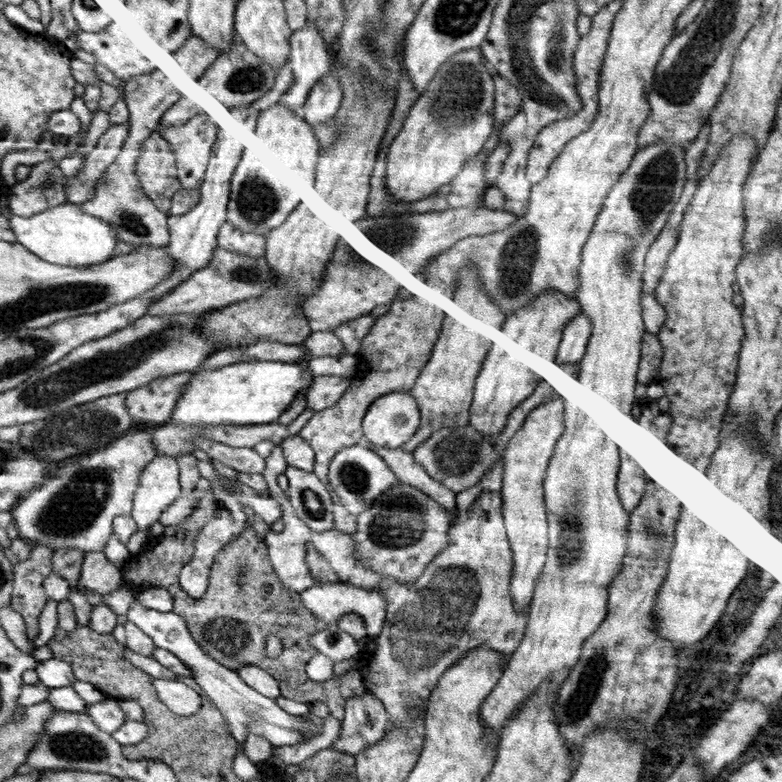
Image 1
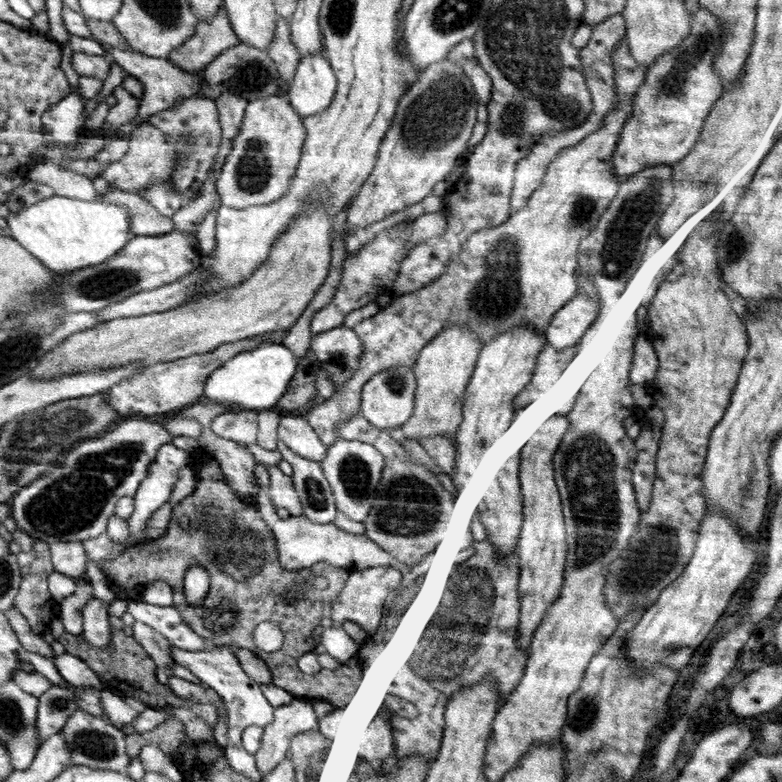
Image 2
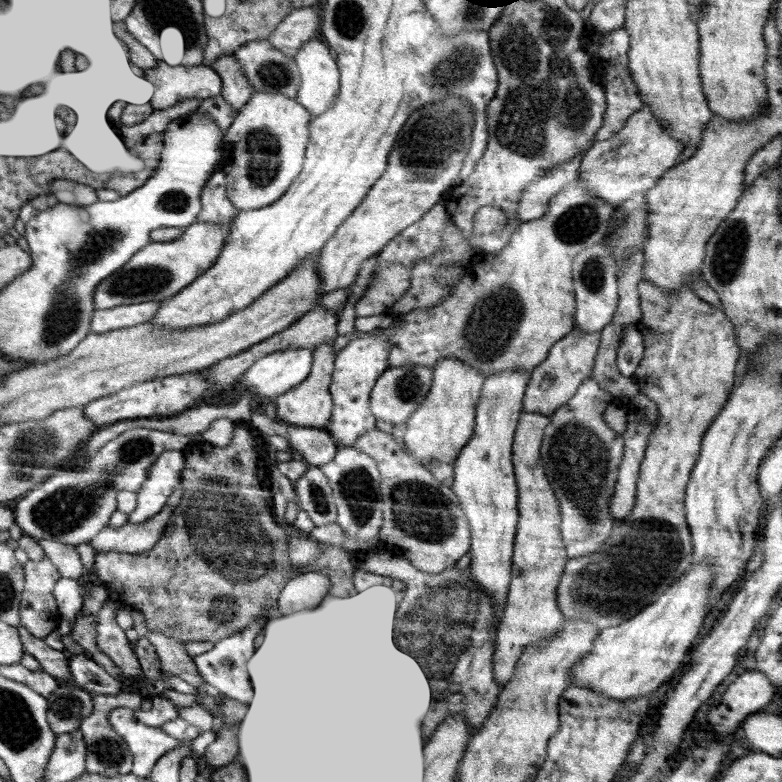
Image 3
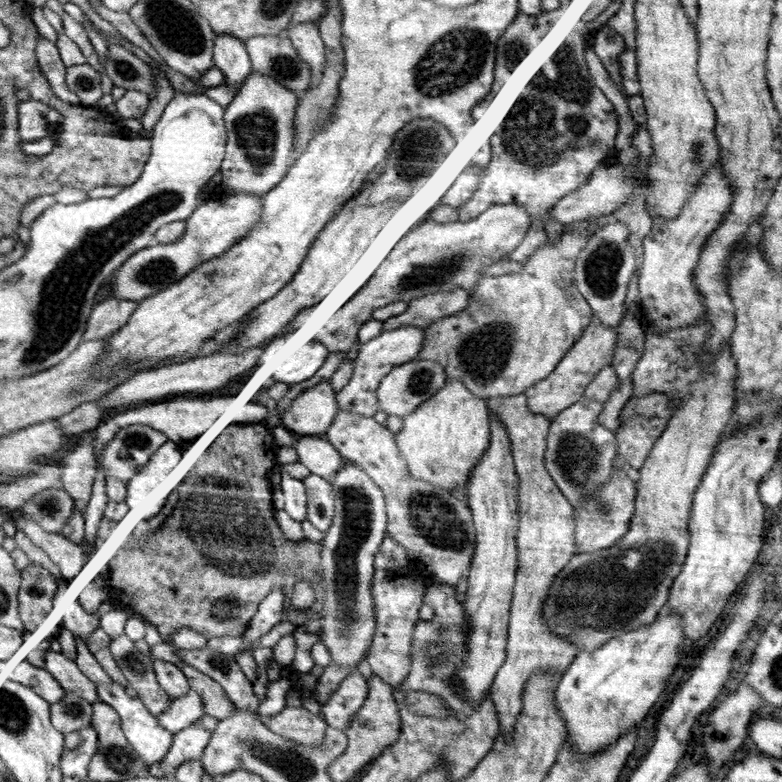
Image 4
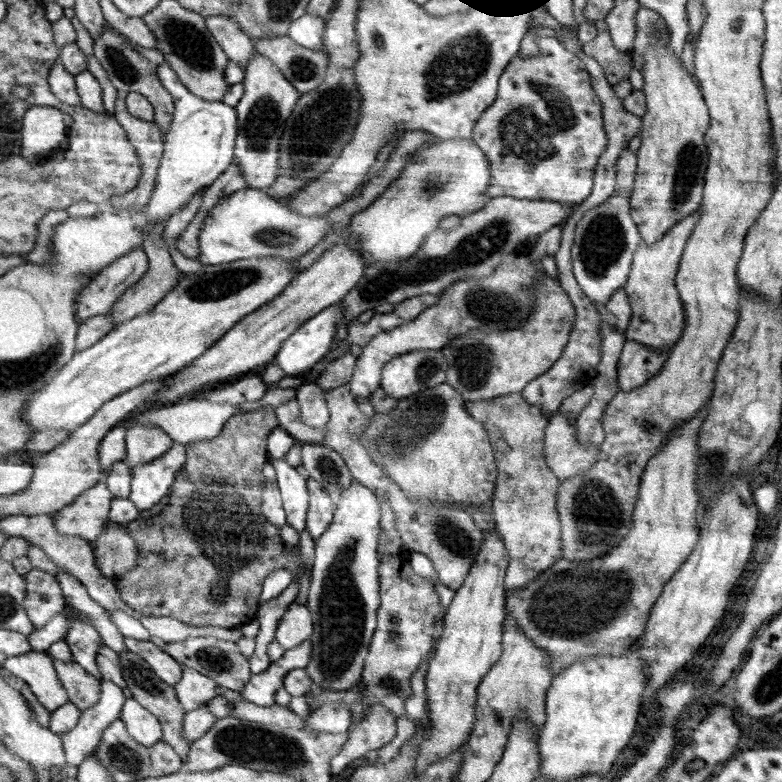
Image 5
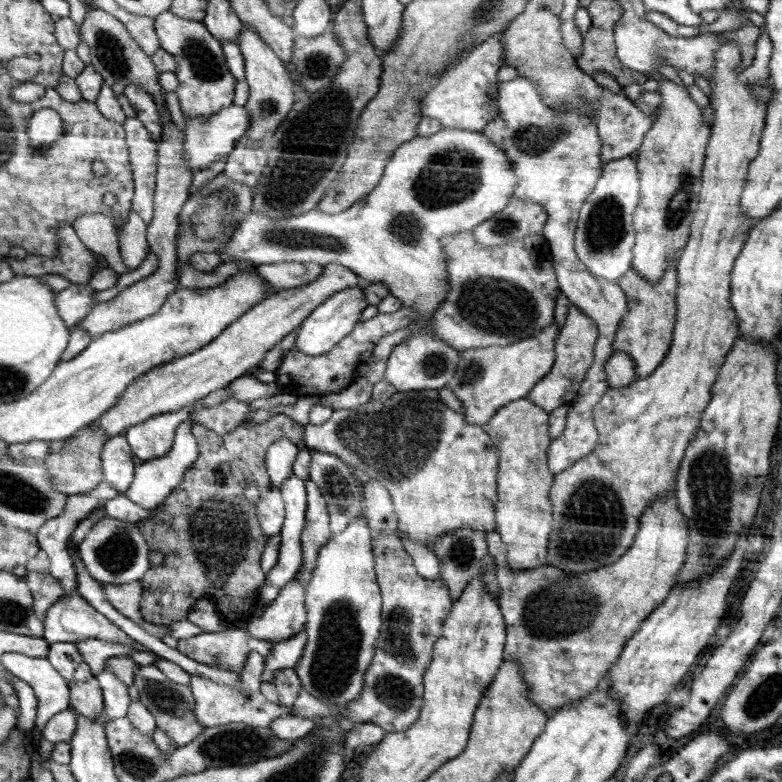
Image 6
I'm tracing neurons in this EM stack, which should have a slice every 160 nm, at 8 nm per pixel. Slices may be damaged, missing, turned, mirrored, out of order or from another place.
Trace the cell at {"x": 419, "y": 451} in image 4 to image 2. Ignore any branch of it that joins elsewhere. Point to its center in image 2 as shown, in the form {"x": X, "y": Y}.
{"x": 443, "y": 368}

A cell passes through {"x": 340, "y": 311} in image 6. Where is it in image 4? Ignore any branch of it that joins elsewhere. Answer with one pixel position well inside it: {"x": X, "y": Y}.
{"x": 298, "y": 361}

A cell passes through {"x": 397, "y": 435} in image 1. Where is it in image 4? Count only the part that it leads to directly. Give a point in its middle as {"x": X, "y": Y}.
{"x": 408, "y": 385}

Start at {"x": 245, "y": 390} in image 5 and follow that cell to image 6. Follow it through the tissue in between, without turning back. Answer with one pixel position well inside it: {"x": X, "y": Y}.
{"x": 153, "y": 439}

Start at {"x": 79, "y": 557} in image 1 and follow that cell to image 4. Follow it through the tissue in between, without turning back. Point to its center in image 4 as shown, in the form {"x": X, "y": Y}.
{"x": 71, "y": 559}

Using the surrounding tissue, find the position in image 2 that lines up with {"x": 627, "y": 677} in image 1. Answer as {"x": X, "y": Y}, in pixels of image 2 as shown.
{"x": 639, "y": 673}

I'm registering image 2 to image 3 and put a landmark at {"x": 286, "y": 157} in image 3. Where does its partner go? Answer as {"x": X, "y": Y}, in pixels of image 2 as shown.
{"x": 279, "y": 152}

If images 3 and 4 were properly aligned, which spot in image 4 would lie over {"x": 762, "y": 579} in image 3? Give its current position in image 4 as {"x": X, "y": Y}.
{"x": 765, "y": 581}

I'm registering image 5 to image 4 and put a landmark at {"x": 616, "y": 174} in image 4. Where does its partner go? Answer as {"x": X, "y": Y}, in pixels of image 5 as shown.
{"x": 610, "y": 169}

